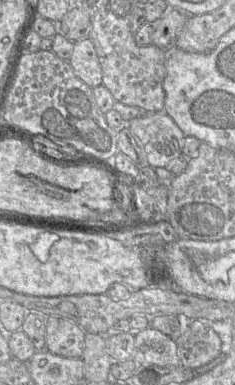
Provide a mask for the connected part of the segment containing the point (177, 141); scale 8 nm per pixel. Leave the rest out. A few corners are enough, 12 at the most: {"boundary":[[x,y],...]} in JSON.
{"boundary":[[165,112],[126,123],[148,166],[167,167],[186,136]]}

